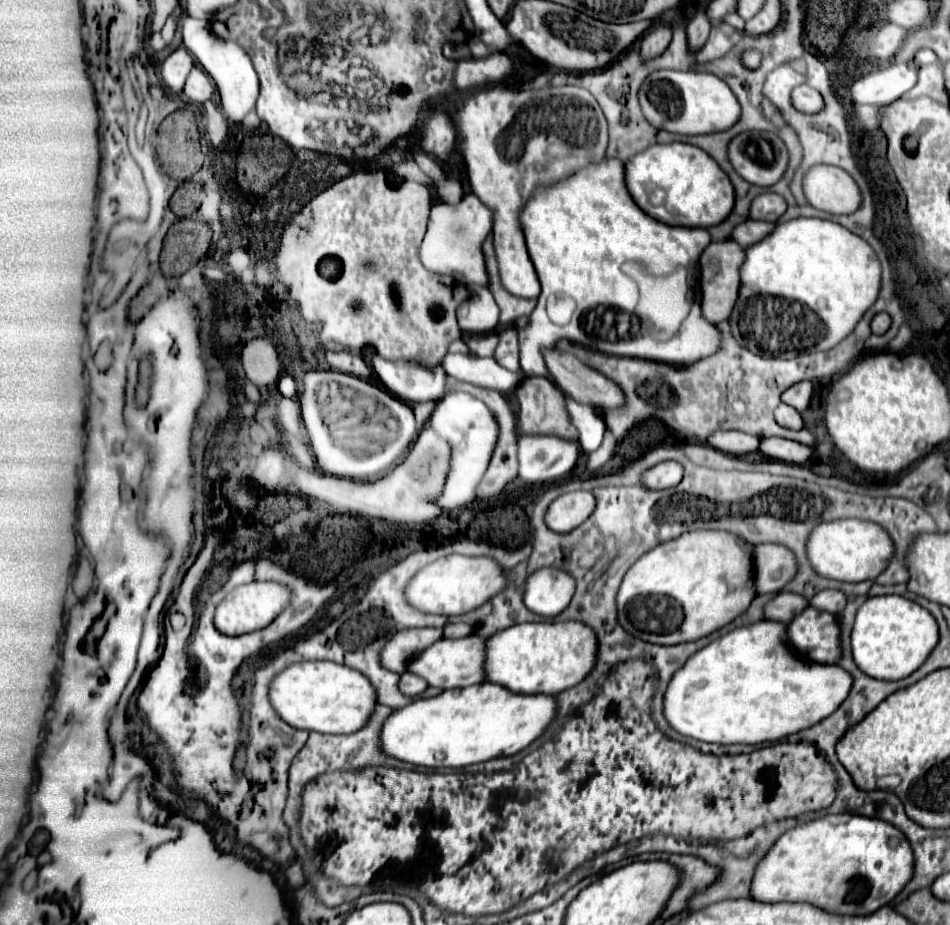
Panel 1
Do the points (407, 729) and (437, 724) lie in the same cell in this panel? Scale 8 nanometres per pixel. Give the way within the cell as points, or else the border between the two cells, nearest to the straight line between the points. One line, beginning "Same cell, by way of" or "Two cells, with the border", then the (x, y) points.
Same cell, by way of (416, 721)

